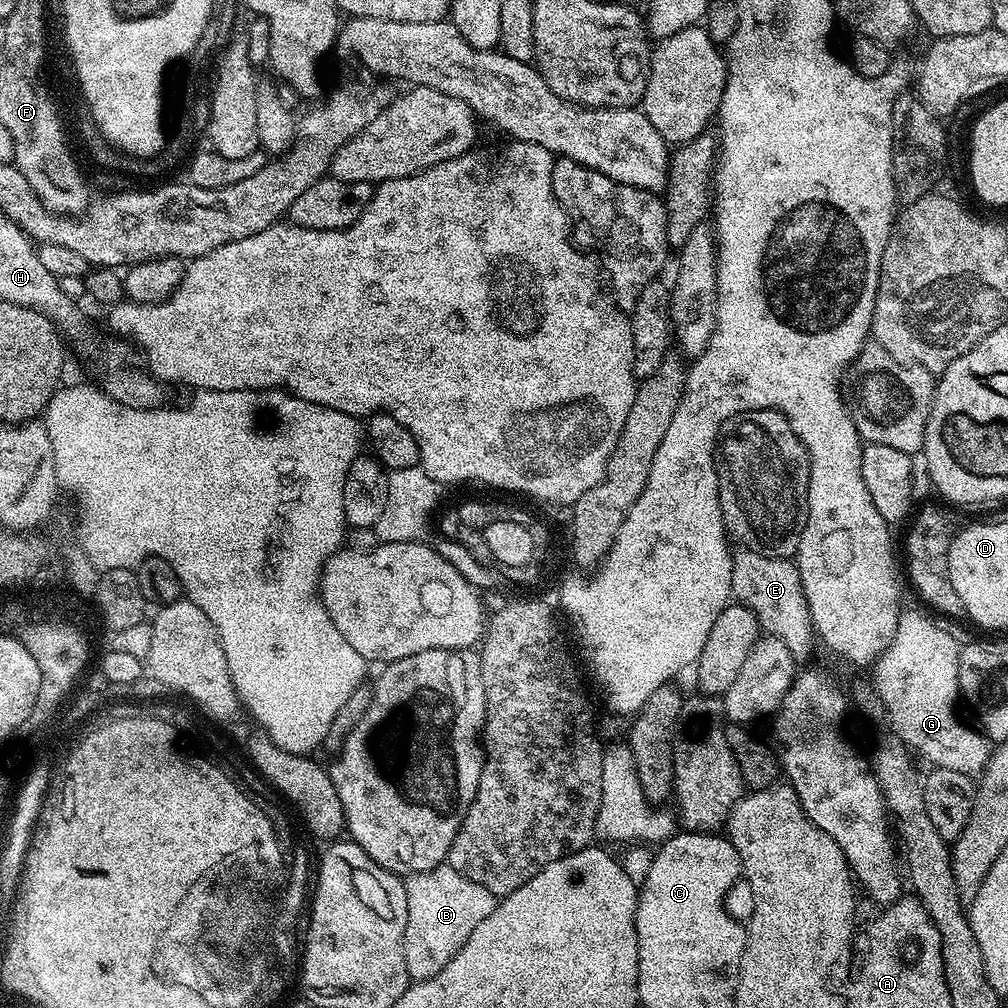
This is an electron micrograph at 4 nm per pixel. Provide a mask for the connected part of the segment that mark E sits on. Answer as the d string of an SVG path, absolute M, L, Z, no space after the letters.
M737 551L732 558L732 596L735 603L745 604L756 615L767 635L777 636L786 642L793 656L803 658L811 650L812 640L814 644L812 615L800 575L791 559Z

